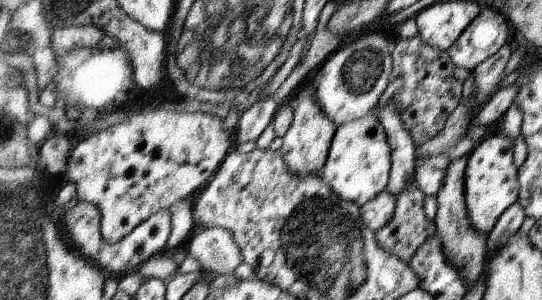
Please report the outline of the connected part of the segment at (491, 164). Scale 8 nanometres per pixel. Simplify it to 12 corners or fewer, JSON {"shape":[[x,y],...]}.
{"shape":[[512,138],[470,151],[465,203],[483,235],[520,200]]}

